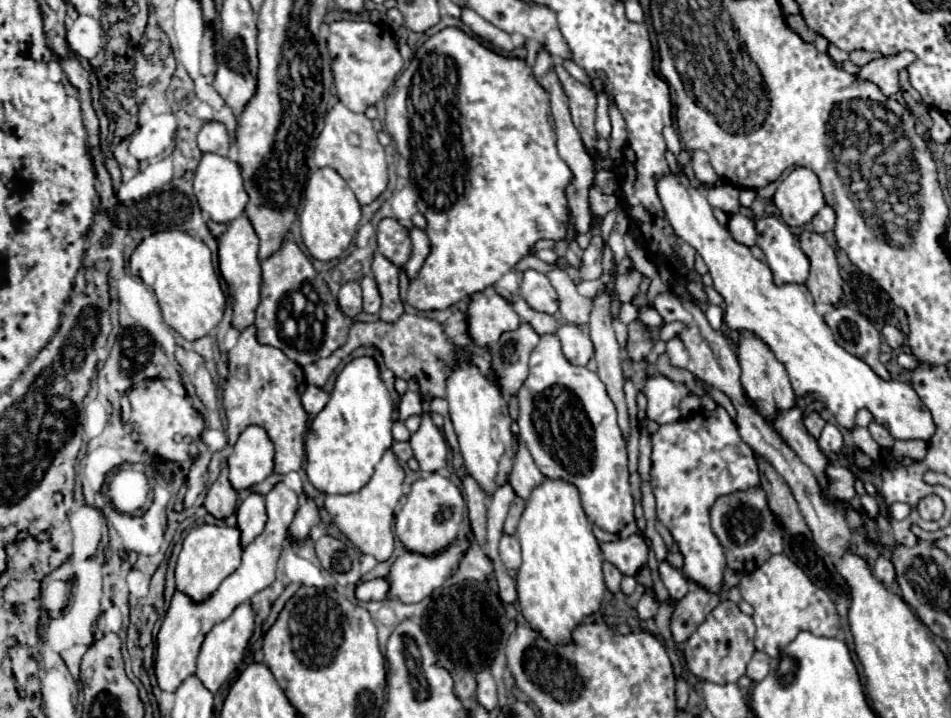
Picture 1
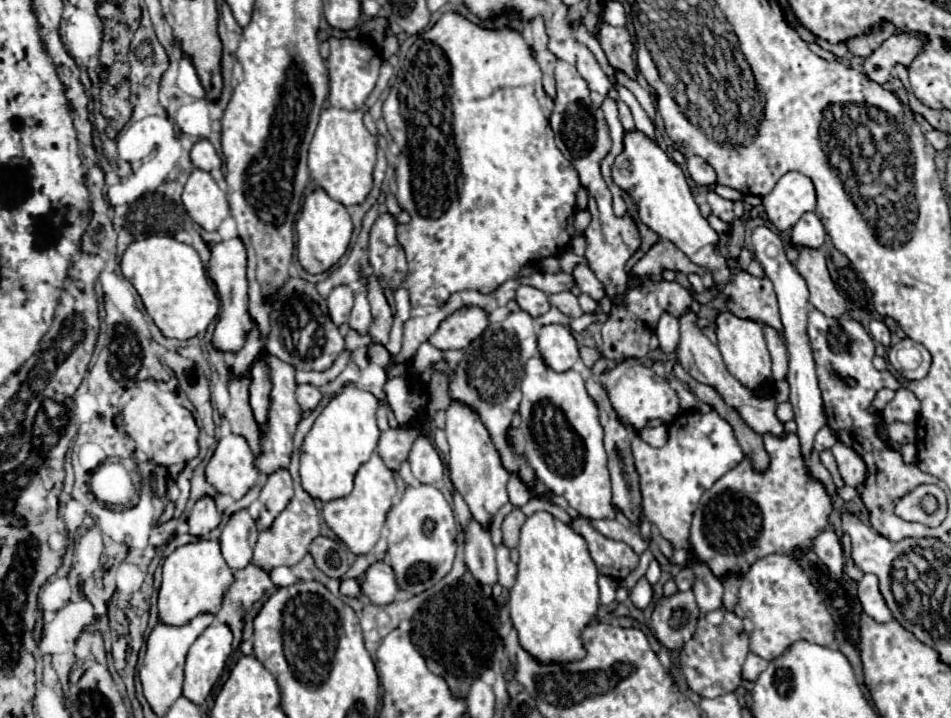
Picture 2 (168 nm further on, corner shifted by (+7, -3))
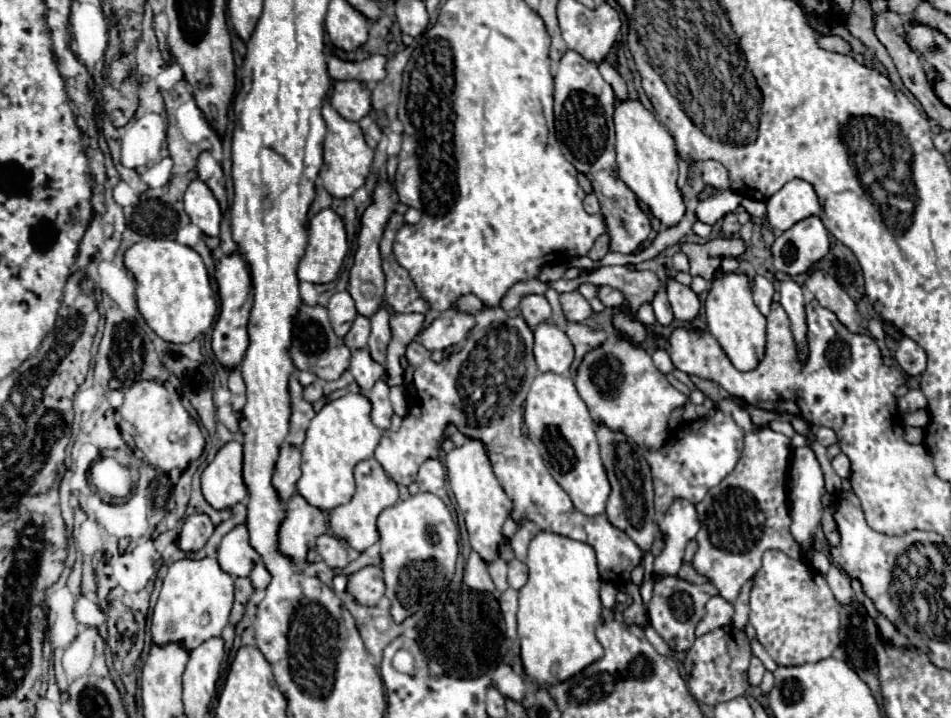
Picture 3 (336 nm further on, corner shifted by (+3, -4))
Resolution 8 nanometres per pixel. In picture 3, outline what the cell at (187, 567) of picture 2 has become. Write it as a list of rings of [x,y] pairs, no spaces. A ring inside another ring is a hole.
[[[215,557],[181,559],[169,565],[159,601],[153,609],[153,641],[163,645],[181,641],[185,649],[195,649],[203,641],[221,635],[233,607],[233,577],[221,571]]]

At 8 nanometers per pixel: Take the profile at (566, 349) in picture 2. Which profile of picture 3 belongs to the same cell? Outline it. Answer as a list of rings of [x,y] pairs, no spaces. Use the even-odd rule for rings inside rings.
[[[541,323],[535,329],[535,359],[537,359],[537,367],[541,373],[557,373],[563,375],[569,371],[575,353],[573,353],[573,345],[567,337],[567,333],[551,323]]]

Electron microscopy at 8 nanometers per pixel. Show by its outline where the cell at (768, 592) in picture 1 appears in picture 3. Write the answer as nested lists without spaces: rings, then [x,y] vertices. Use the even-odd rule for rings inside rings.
[[[765,551],[763,565],[753,577],[751,589],[751,613],[749,621],[757,631],[757,639],[765,647],[765,651],[773,657],[777,665],[803,665],[815,663],[825,657],[831,657],[835,647],[839,645],[839,613],[837,599],[821,573],[817,573],[809,563],[789,559],[781,551]]]

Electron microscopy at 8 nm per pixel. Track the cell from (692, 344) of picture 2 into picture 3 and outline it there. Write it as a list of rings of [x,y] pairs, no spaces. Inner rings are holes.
[[[667,281],[667,297],[675,313],[675,319],[681,325],[691,325],[701,309],[699,297],[691,291],[691,287],[685,287],[677,281]]]

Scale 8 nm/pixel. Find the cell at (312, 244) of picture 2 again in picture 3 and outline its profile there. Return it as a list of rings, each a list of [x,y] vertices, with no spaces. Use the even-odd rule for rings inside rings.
[[[329,207],[321,209],[311,221],[309,221],[309,241],[307,241],[307,251],[299,263],[299,279],[309,281],[309,283],[329,283],[337,277],[343,259],[349,251],[347,245],[347,233],[345,233],[345,223],[343,219]]]

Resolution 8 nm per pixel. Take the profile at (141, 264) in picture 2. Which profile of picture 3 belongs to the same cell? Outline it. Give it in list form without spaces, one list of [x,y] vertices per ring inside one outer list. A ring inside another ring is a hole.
[[[143,239],[125,251],[125,267],[135,277],[139,313],[161,339],[191,343],[211,327],[219,307],[197,251],[173,239]]]

